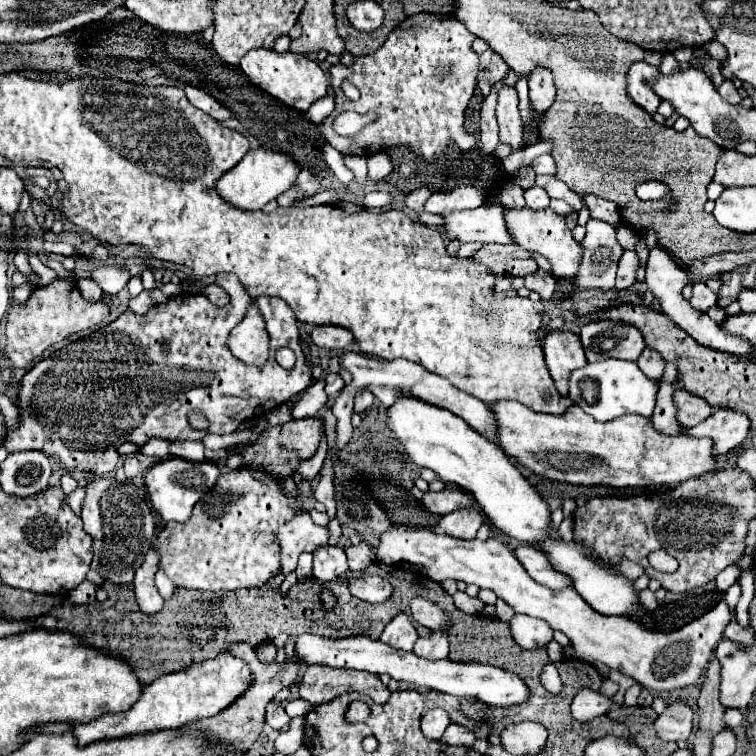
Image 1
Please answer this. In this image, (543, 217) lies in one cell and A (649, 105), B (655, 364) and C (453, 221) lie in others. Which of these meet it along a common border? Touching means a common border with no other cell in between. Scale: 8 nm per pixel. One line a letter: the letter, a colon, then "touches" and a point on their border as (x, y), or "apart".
A: apart
B: apart
C: touches (505, 225)

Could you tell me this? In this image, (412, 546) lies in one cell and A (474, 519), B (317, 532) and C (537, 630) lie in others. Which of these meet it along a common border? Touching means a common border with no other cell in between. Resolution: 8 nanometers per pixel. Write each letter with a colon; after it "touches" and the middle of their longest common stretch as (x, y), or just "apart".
A: touches (453, 536)
B: apart
C: touches (537, 618)

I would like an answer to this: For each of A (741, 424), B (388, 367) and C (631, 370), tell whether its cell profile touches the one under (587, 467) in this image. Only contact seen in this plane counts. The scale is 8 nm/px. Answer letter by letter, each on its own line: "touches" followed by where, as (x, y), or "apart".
A: touches (704, 437)
B: touches (494, 422)
C: touches (608, 420)

